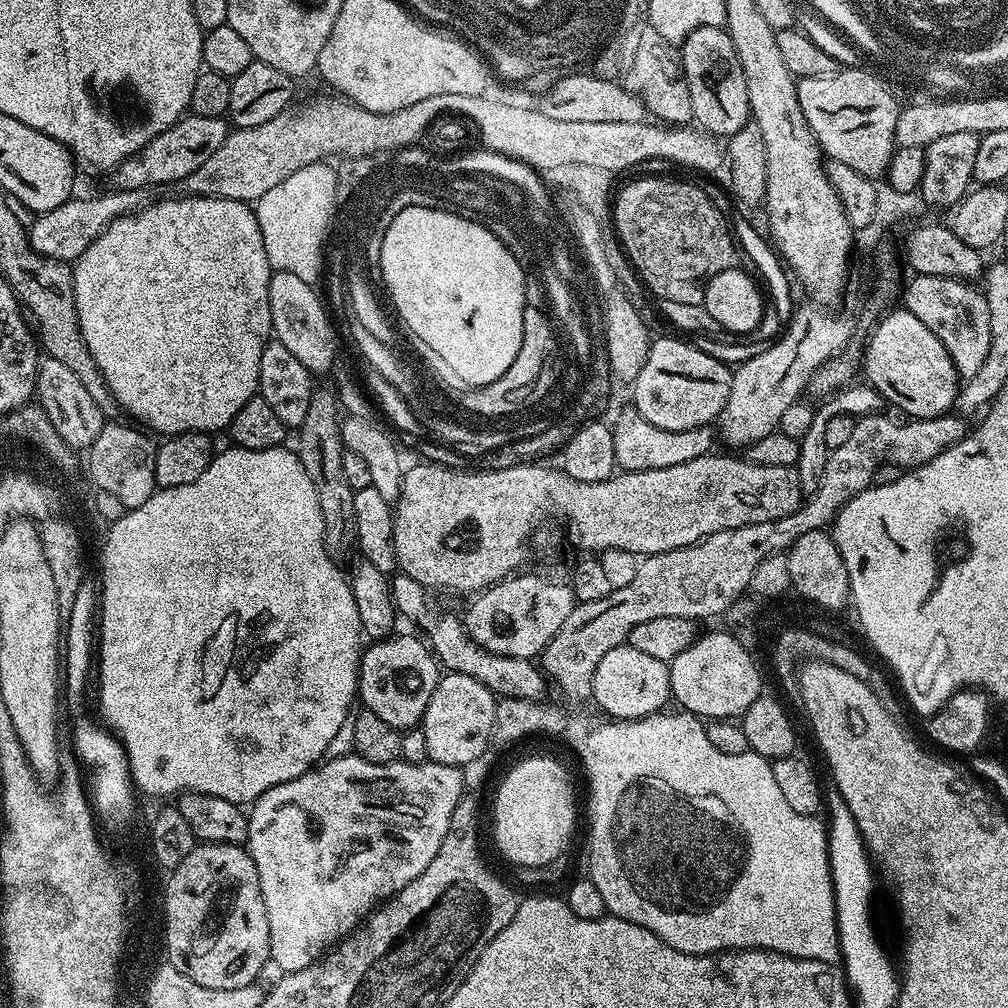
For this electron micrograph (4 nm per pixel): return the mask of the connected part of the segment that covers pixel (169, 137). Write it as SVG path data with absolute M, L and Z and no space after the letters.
M185 115L174 126L162 130L162 134L155 136L145 148L116 165L115 187L121 192L140 192L155 184L179 185L190 174L194 174L194 170L198 170L198 166L202 166L202 162L206 162L206 158L210 158L218 146L222 146L229 131L229 125L221 118Z

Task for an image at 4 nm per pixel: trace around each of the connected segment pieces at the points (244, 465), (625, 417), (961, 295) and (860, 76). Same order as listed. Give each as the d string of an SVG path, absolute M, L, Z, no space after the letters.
M228 446L225 452L217 451L213 455L210 466L199 478L194 478L194 482L186 482L186 486L174 486L173 488L162 488L157 490L142 506L129 508L125 511L118 522L114 522L107 529L108 537L104 540L104 584L102 580L102 607L98 612L98 670L100 666L100 708L104 711L104 716L109 720L111 731L124 743L124 748L128 753L131 777L135 787L141 792L149 792L152 796L172 796L185 792L208 792L211 796L220 796L224 800L229 800L241 806L251 805L266 790L278 786L282 782L290 782L302 774L312 771L325 759L325 752L334 734L342 730L342 722L350 714L348 708L358 696L358 685L360 683L360 657L362 655L362 629L358 622L358 606L354 606L354 594L351 583L332 565L332 560L328 557L330 553L329 545L326 543L324 535L324 523L322 522L322 510L318 502L318 494L314 490L314 482L310 482L310 474L302 466L299 455L292 452L288 446L278 448L267 448L266 450L246 450Z
M635 406L627 407L622 409L617 414L616 421L611 421L610 424L617 469L626 472L662 470L670 466L682 466L682 462L690 462L694 458L709 455L713 451L714 432L711 427L691 428L681 432L662 430L662 426L654 426L654 422L646 422L646 418L638 414Z
M916 274L911 278L913 280L904 288L903 307L944 343L961 377L976 374L986 361L990 347L990 310L985 293L971 283L945 276Z
M867 67L837 70L830 78L799 77L796 82L802 114L816 136L821 153L831 160L844 162L864 177L881 179L888 171L898 147L896 124L898 101L888 85L876 83Z

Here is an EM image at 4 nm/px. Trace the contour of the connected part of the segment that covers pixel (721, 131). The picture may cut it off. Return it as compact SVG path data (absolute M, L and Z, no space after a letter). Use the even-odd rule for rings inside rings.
M702 26L682 41L679 54L684 77L690 86L693 121L717 138L727 138L742 130L750 120L746 78L727 31L723 27Z

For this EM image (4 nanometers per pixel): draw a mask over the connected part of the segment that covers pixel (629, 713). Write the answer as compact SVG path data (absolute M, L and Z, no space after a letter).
M628 643L620 644L616 649L603 655L602 662L594 673L591 699L605 712L605 717L617 720L640 720L661 711L660 708L672 696L672 674L669 665L658 658L650 658L650 654L642 654L642 650L634 650Z

